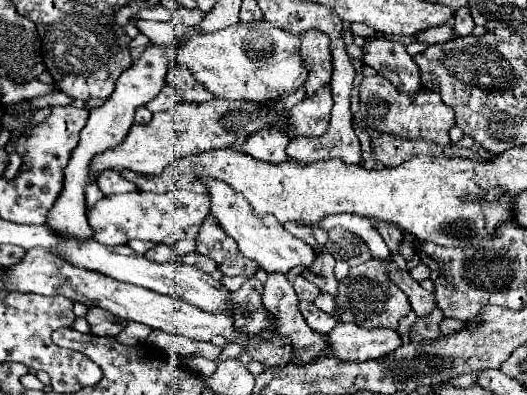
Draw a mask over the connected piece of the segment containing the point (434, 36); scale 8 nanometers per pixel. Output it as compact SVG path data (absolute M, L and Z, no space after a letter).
M451 24L435 26L435 28L425 30L425 32L419 32L419 34L415 36L415 40L417 40L417 42L425 42L427 46L429 46L429 44L447 42L447 40L451 40L451 38L455 38L455 36L453 36L453 26L451 26Z

